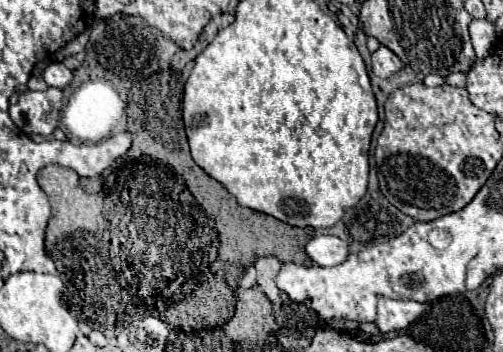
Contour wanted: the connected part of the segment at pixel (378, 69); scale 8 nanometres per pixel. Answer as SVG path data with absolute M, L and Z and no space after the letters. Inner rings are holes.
M384 45L376 53L372 53L372 73L380 79L388 79L394 73L398 73L404 67L404 63Z

